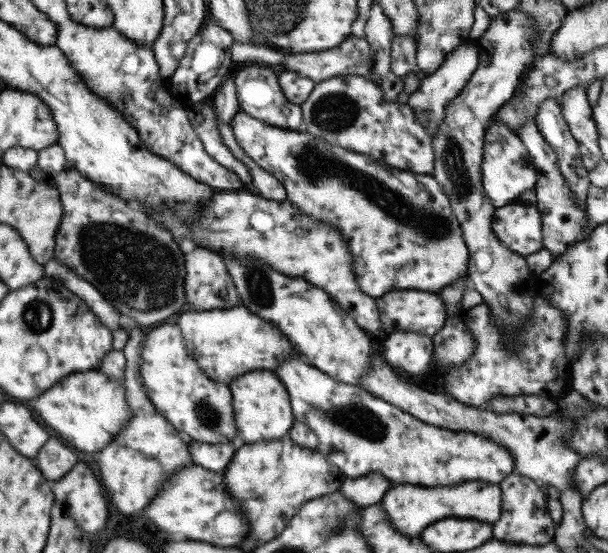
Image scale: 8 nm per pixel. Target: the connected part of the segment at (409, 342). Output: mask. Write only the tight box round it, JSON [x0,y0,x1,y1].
[382,330,433,376]

